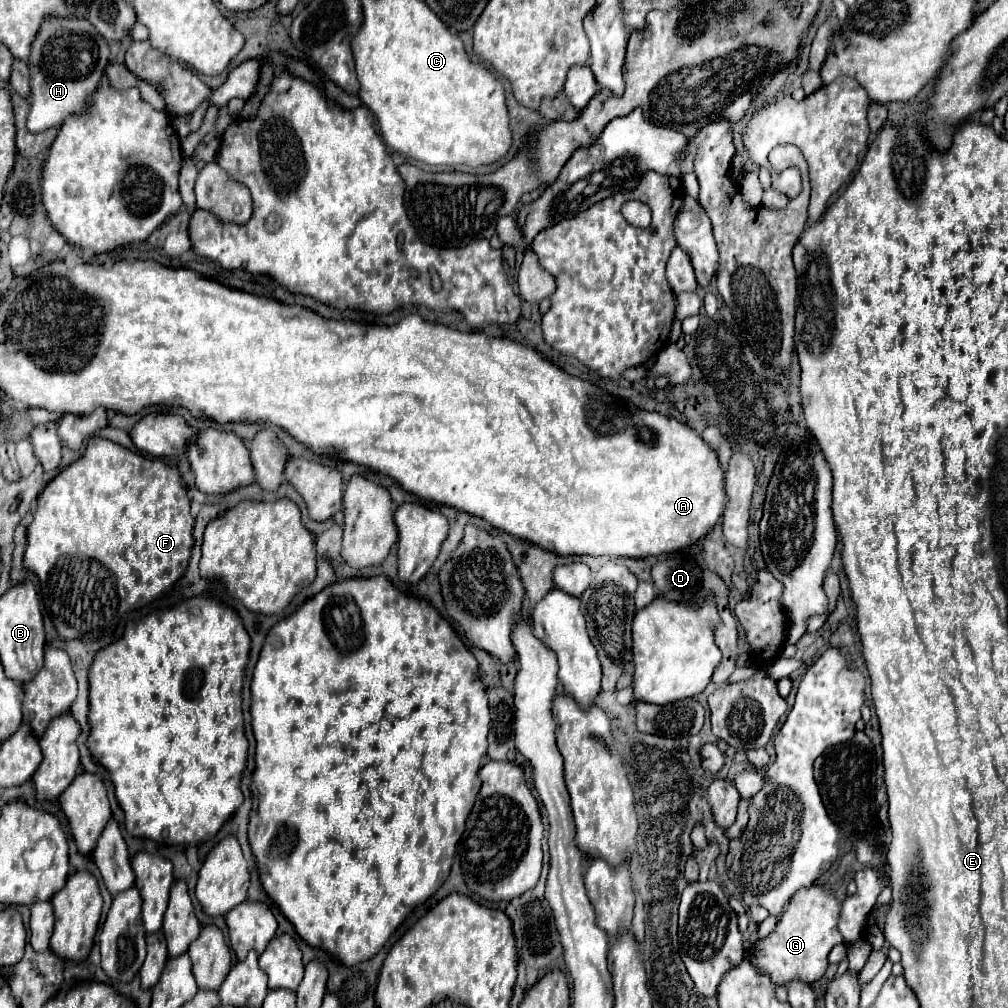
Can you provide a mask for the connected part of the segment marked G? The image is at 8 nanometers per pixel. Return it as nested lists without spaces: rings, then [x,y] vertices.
[[[812,884],[808,888],[800,888],[790,898],[782,918],[776,928],[764,940],[756,940],[748,950],[746,958],[774,980],[774,984],[788,984],[794,978],[806,980],[808,984],[822,978],[828,966],[828,954],[836,944],[842,944],[842,936],[838,932],[840,918],[840,900],[838,896],[820,884]]]

